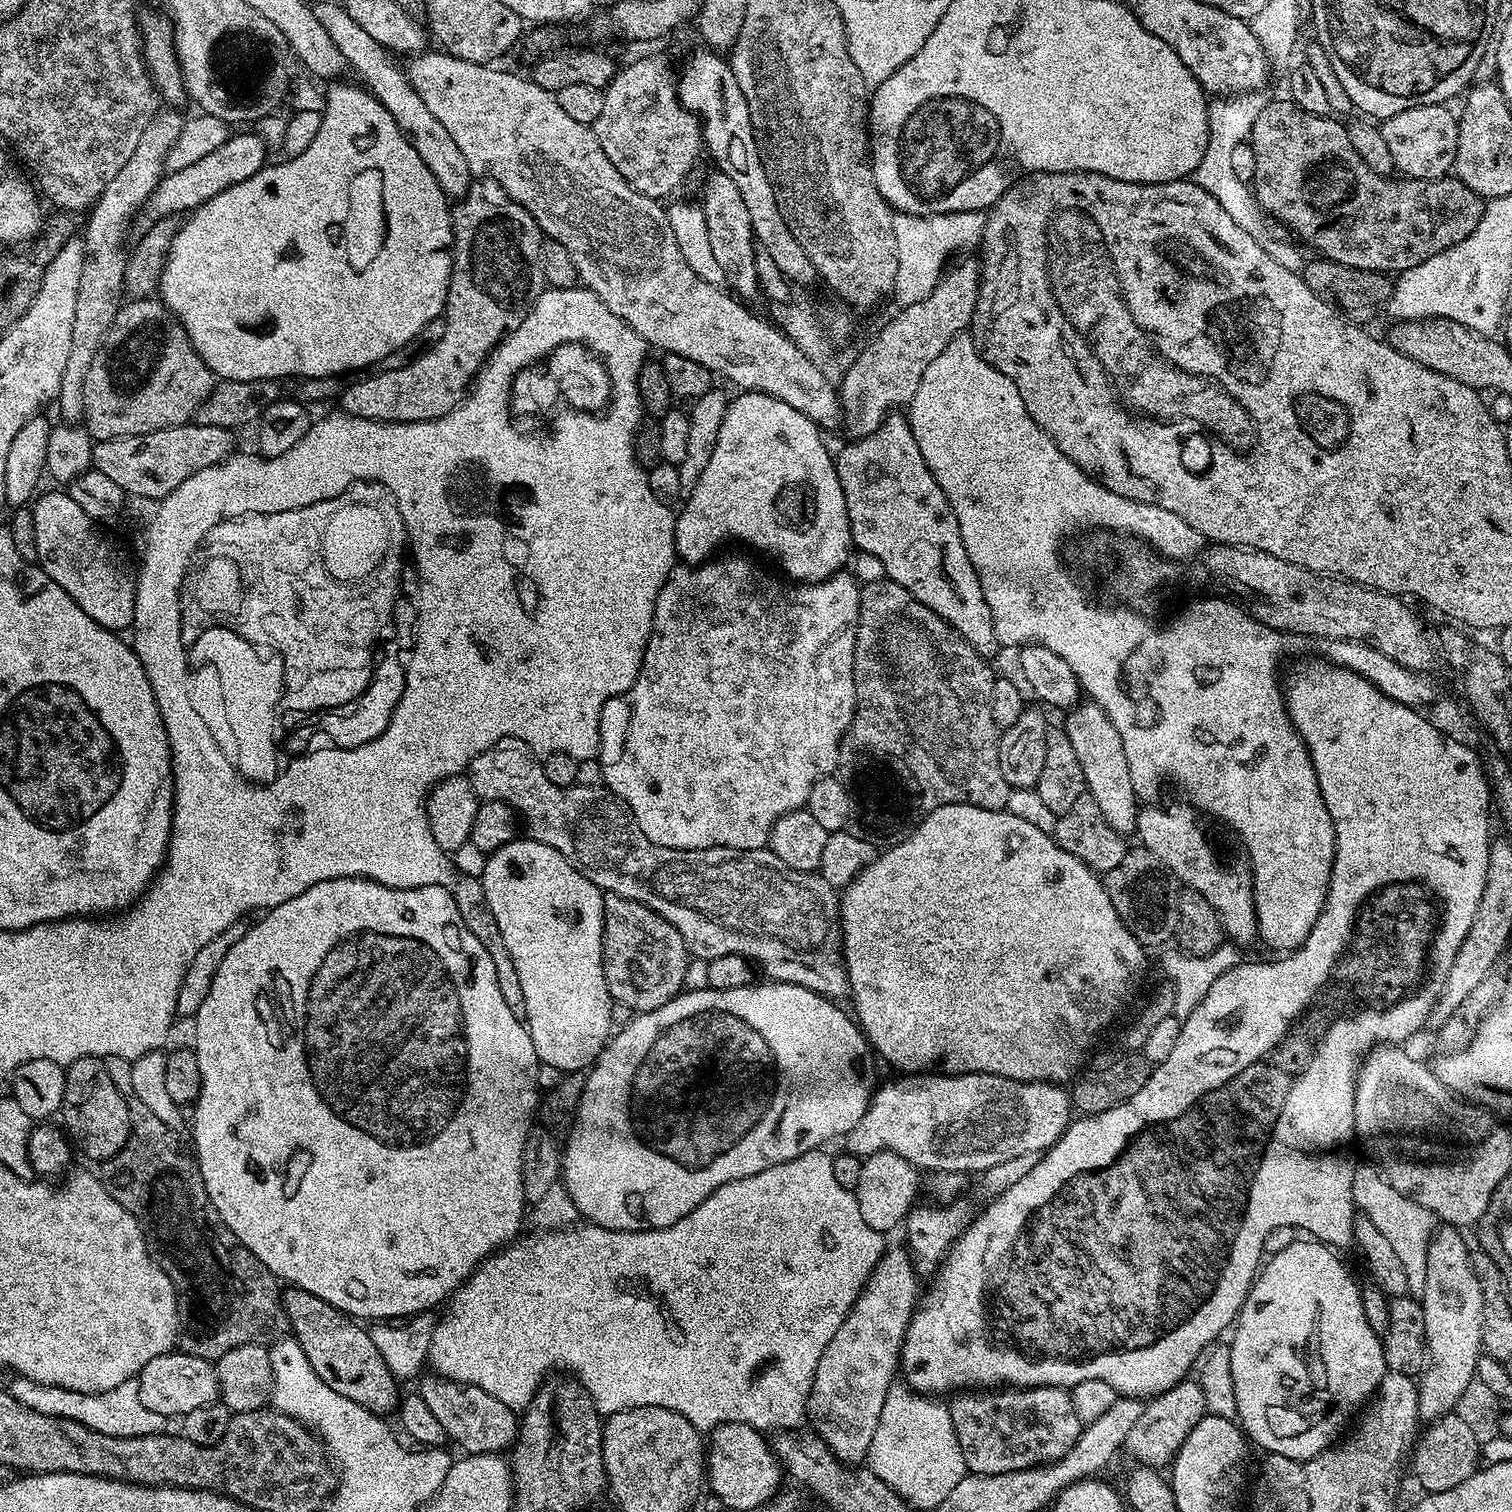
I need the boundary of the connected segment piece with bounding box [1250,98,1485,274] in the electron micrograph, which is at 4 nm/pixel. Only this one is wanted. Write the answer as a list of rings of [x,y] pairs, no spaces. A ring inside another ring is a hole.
[[[1281,98],[1281,100],[1269,99],[1265,103],[1263,110],[1258,114],[1258,118],[1254,118],[1250,137],[1250,145],[1252,144],[1252,180],[1250,179],[1250,187],[1256,197],[1256,203],[1260,206],[1261,213],[1267,214],[1269,212],[1274,219],[1289,224],[1316,251],[1313,253],[1319,254],[1323,259],[1333,260],[1342,266],[1350,266],[1358,270],[1370,270],[1371,272],[1383,272],[1385,274],[1399,274],[1410,270],[1410,266],[1418,266],[1422,262],[1426,262],[1426,258],[1434,258],[1434,254],[1442,254],[1442,250],[1446,250],[1450,246],[1462,242],[1462,238],[1474,234],[1474,226],[1478,226],[1485,206],[1485,201],[1478,194],[1474,194],[1474,190],[1470,190],[1452,174],[1439,176],[1436,180],[1389,178],[1374,174],[1374,170],[1370,170],[1370,166],[1366,166],[1366,162],[1362,162],[1362,158],[1355,152],[1354,146],[1350,146],[1347,127],[1332,119],[1331,115],[1310,114],[1287,98]]]

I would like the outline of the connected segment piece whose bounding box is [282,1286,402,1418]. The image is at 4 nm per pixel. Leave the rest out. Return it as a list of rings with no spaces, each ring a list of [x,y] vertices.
[[[285,1287],[282,1299],[291,1335],[298,1346],[302,1346],[314,1374],[318,1374],[318,1378],[322,1378],[330,1390],[342,1394],[342,1398],[350,1398],[350,1402],[354,1402],[361,1410],[373,1412],[381,1418],[387,1417],[387,1412],[397,1411],[402,1399],[400,1384],[372,1341],[371,1331],[363,1323],[301,1288]]]

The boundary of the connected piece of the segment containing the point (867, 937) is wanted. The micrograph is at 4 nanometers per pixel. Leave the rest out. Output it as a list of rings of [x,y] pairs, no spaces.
[[[969,804],[938,806],[938,810],[934,810],[925,818],[905,840],[885,847],[877,855],[876,860],[870,862],[870,866],[863,868],[848,883],[847,888],[843,889],[840,896],[840,929],[844,935],[844,965],[848,971],[850,1001],[852,1000],[853,1006],[856,1007],[854,1019],[859,1024],[860,1031],[863,1032],[864,1039],[868,1041],[871,1051],[876,1056],[886,1059],[892,1064],[893,1069],[904,1074],[928,1074],[933,1070],[939,1070],[944,1074],[961,1076],[967,1072],[981,1072],[1011,1080],[1046,1080],[1050,1084],[1063,1085],[1065,1082],[1071,1081],[1085,1067],[1085,1065],[1083,1066],[1084,1055],[1087,1054],[1088,1047],[1095,1042],[1096,1035],[1107,1026],[1108,1020],[1114,1019],[1119,1014],[1120,1007],[1131,998],[1132,983],[1139,978],[1140,971],[1144,968],[1144,955],[1146,955],[1144,945],[1138,942],[1138,938],[1134,938],[1134,934],[1130,934],[1130,930],[1122,922],[1122,918],[1118,918],[1118,910],[1114,910],[1114,902],[1110,902],[1110,894],[1106,894],[1104,881],[1097,873],[1087,868],[1078,858],[1074,858],[1074,854],[1066,854],[1066,850],[1062,850],[1062,846],[1058,846],[1051,835],[1038,830],[1033,823],[1026,822],[1024,818],[1018,818],[1017,815],[1007,810],[1003,812],[982,810],[982,806],[970,806]]]

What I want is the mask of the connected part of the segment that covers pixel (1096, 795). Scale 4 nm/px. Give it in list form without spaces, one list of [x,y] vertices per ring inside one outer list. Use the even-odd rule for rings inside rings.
[[[1081,702],[1065,716],[1068,717],[1062,721],[1062,727],[1070,738],[1070,746],[1074,746],[1078,762],[1082,765],[1087,795],[1092,796],[1094,802],[1098,802],[1106,822],[1110,822],[1116,832],[1135,833],[1138,797],[1134,782],[1130,782],[1130,765],[1126,763],[1126,750],[1122,750],[1122,738],[1118,730],[1114,730],[1114,722],[1110,722],[1104,709],[1095,702]]]

